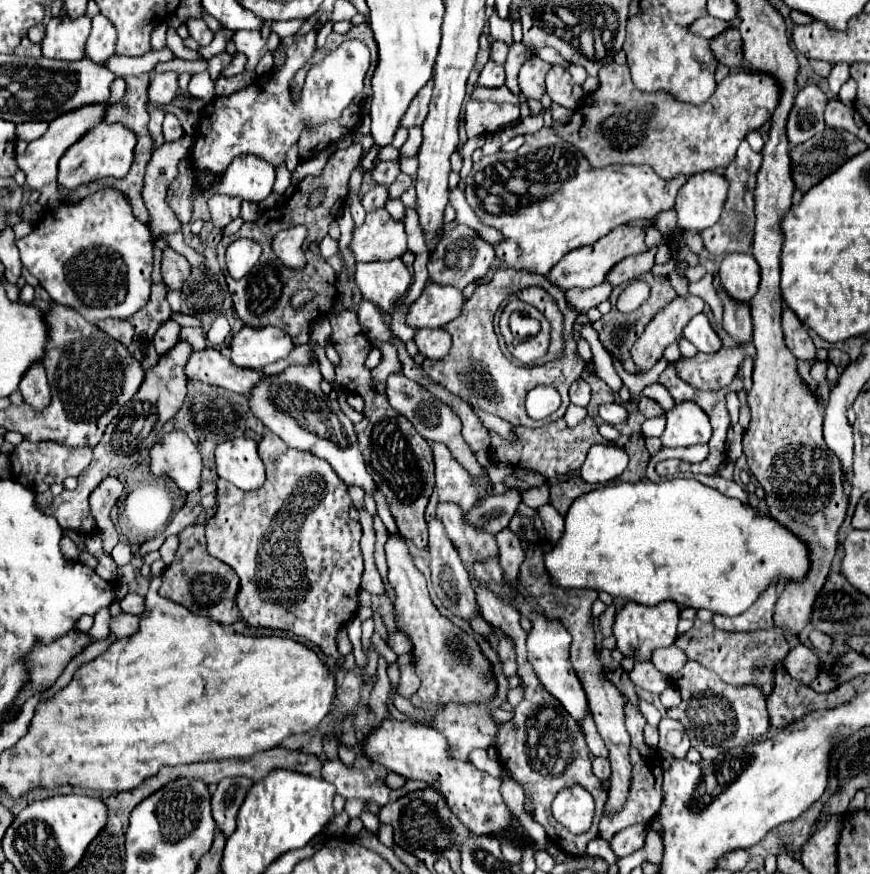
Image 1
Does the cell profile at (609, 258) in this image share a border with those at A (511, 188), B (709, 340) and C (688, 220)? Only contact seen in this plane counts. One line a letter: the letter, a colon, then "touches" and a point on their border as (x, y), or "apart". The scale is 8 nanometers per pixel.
A: touches (584, 246)
B: apart
C: apart

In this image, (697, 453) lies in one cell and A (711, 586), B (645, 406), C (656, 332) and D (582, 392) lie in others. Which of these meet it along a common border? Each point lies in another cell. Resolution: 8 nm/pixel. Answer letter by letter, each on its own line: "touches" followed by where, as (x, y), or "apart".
A: touches (653, 481)
B: apart
C: apart
D: apart

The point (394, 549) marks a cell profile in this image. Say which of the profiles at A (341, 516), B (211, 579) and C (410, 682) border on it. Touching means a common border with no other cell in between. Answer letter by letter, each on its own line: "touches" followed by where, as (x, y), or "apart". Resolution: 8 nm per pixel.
A: apart
B: apart
C: touches (416, 672)

